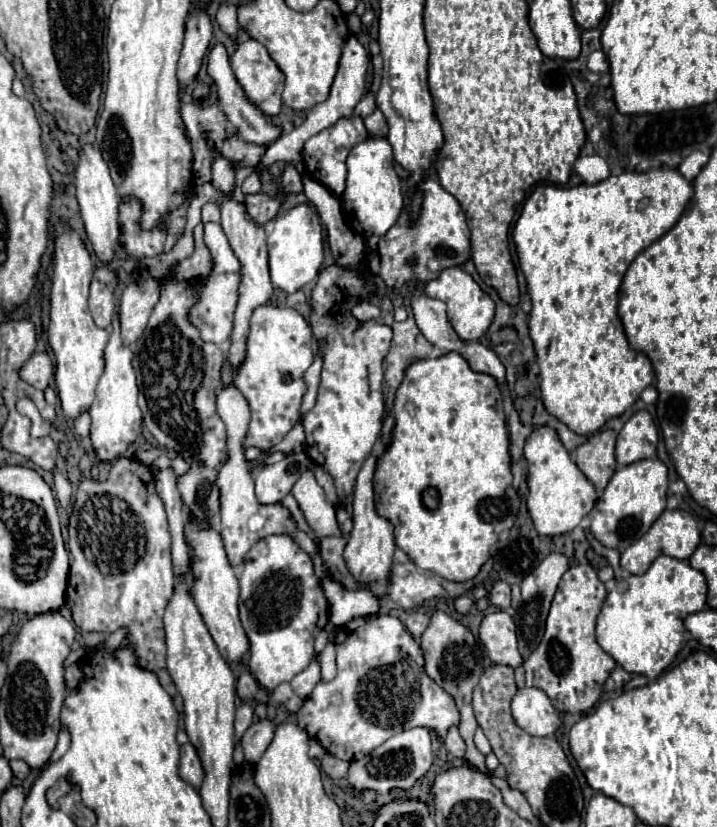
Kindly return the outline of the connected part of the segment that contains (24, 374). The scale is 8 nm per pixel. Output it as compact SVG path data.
M33 353L27 361L25 367L21 367L21 379L29 383L31 387L37 387L43 391L53 377L53 363L47 353Z

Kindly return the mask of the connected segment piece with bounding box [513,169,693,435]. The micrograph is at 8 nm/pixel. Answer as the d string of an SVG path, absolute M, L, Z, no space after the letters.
M649 169L645 173L611 175L595 185L583 183L571 189L539 185L523 205L513 227L513 243L533 303L529 335L539 365L541 399L547 413L577 435L591 435L609 419L619 417L655 379L651 361L643 353L633 351L627 343L617 317L619 287L631 261L677 223L691 197L693 185L679 171Z

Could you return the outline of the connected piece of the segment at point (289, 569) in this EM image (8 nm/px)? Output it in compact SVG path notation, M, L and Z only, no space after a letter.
M271 535L261 541L257 541L249 553L245 555L245 569L239 577L239 613L241 623L249 639L249 669L255 675L255 679L265 689L275 689L279 683L291 681L297 673L307 669L311 657L313 657L313 629L315 635L327 625L329 613L327 613L327 599L319 585L319 579L313 573L311 557L299 549L299 545L289 535Z

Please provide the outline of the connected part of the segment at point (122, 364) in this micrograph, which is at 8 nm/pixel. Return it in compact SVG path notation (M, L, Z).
M115 321L109 345L105 349L105 371L99 379L95 401L89 407L91 441L95 447L97 459L101 461L121 457L141 431L143 415L137 405L137 383L135 383L135 371L131 367L131 359L133 359L133 353L129 347L123 345L121 335L119 335L119 321Z

